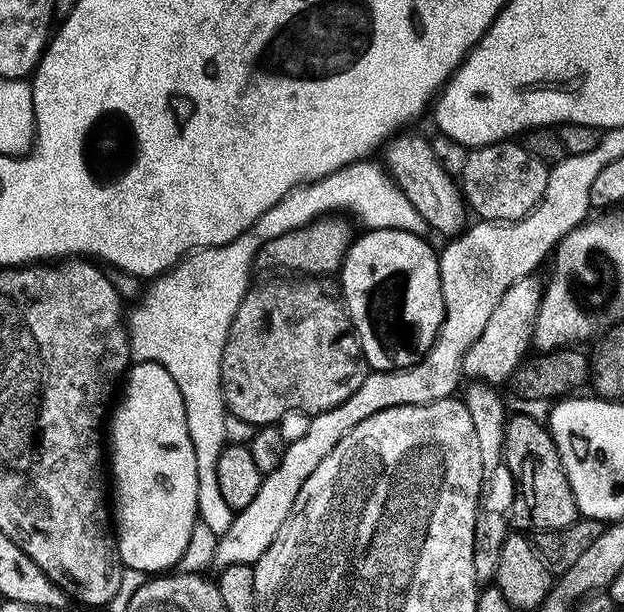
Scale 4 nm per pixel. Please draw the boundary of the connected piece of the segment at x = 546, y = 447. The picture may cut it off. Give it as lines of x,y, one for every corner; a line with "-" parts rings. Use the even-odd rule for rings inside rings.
512,415
505,424
505,462
513,473
516,493
508,524
517,531
562,529
578,520
577,504
548,428
529,415

